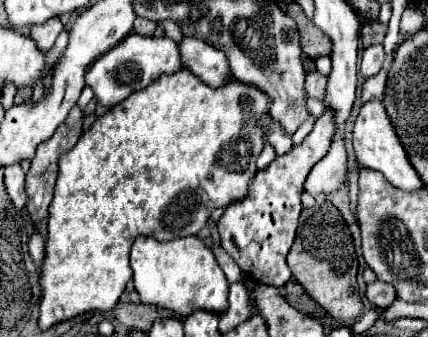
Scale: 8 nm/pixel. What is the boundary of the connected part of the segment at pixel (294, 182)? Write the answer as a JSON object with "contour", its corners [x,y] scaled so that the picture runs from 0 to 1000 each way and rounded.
{"contour":[[[762,323],[757,341],[738,353],[724,401],[710,412],[706,430],[687,436],[659,466],[645,466],[617,507],[603,507],[603,525],[593,525],[593,549],[584,549],[584,585],[575,585],[575,596],[556,608],[533,608],[523,620],[509,656],[519,733],[589,834],[640,852],[659,852],[668,834],[678,834],[682,810],[668,786],[668,751],[682,733],[696,644],[706,626],[706,549],[734,484],[743,484],[766,454],[780,418],[780,395],[780,335],[776,323]]]}

